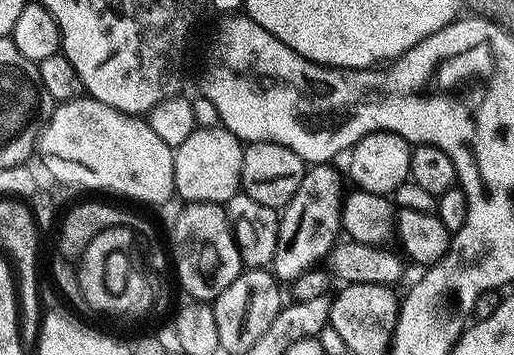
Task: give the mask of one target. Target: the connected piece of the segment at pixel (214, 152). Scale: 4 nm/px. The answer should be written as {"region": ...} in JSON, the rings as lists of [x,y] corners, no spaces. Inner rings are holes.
{"region":[[[195,127],[194,132],[174,149],[174,191],[177,199],[192,204],[225,205],[226,201],[239,195],[243,147],[243,141],[227,128]]]}

